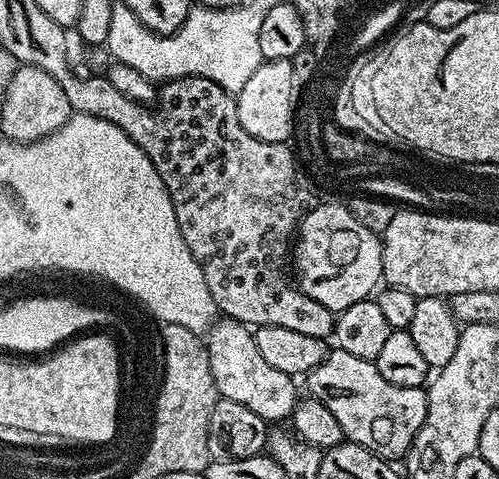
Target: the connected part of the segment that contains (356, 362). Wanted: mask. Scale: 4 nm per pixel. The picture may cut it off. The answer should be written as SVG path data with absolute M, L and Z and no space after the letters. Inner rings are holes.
M334 348L317 367L304 378L308 396L313 397L335 419L352 444L361 445L377 457L386 459L404 458L405 452L411 447L419 427L423 427L423 419L427 415L428 392L422 387L395 387L395 383L387 383L383 375L379 375L376 364L367 359L359 359L359 355L347 355L347 351Z

